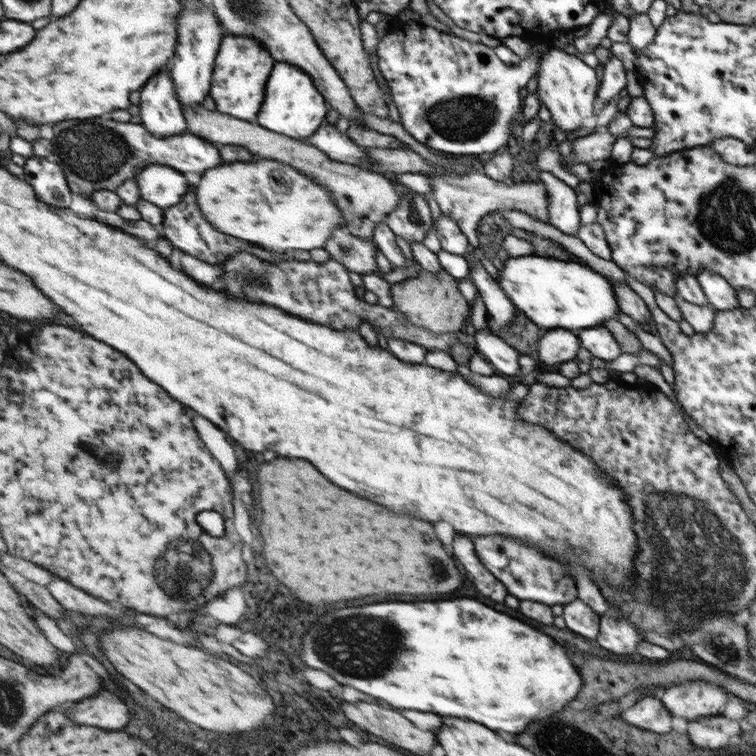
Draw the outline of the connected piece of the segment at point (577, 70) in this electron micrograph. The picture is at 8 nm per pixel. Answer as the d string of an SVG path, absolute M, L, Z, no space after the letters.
M549 48L548 52L541 55L537 83L536 95L540 104L543 104L551 121L559 130L577 135L577 128L583 126L583 120L587 116L593 116L593 98L597 90L597 78L595 78L594 68L583 64L579 57L571 56L565 52L559 52L558 48Z

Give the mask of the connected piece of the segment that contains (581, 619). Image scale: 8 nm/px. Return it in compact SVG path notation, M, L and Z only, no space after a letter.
M577 598L563 605L562 614L563 622L567 629L585 639L593 642L597 633L599 633L599 618L597 614L593 614L588 606L585 606L581 600Z

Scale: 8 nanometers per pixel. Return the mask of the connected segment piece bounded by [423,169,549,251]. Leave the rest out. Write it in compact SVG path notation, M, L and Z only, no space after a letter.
M467 170L464 174L439 174L439 172L427 172L423 174L429 183L431 191L429 195L437 202L440 214L445 214L455 220L463 236L468 240L468 250L475 251L478 246L476 229L478 222L485 214L493 214L495 211L520 210L530 217L549 224L549 208L545 198L545 184L543 182L518 182L516 179L506 182L495 182L487 178L480 170Z

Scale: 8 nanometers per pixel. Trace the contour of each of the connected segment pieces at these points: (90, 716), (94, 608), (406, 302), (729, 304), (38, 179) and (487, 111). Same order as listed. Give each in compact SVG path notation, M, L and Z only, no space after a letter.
M103 692L95 696L95 702L93 698L81 700L75 708L69 710L69 714L73 714L75 722L101 726L107 730L121 730L133 718L129 706L119 696L113 694L111 698L107 698L103 696Z
M54 576L54 580L48 585L48 589L51 594L59 600L67 610L77 610L77 612L83 612L83 614L109 614L109 616L123 616L119 614L117 610L103 604L103 602L97 602L93 598L93 594L89 596L87 592L83 592L81 588L65 582L63 578Z
M439 268L437 274L431 274L427 270L419 270L414 278L403 278L400 282L390 285L392 308L403 314L405 320L409 320L413 326L419 326L433 334L445 334L445 332L458 332L459 326L467 318L467 302L461 298L461 294L455 288L455 278L449 276L443 268Z
M701 267L699 273L694 277L701 288L701 292L705 295L707 303L715 311L737 308L735 289L731 288L724 278L707 267Z
M33 156L25 160L23 169L25 178L29 178L33 188L37 194L41 194L41 198L45 198L45 202L65 208L71 206L73 189L63 165L53 158Z
M403 24L401 32L386 33L378 41L377 66L397 107L398 120L409 136L432 152L447 155L495 152L507 144L511 128L521 112L521 100L517 92L537 70L537 53L533 52L532 47L528 56L520 58L519 64L509 66L508 63L502 63L495 50L489 46L473 44L421 24Z

